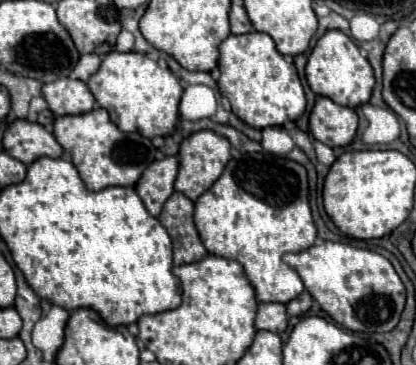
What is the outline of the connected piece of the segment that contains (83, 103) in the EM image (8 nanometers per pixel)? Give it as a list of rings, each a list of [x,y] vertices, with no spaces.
[[[59,78],[55,82],[45,84],[43,96],[55,116],[85,114],[91,112],[95,106],[95,96],[91,94],[89,86],[73,78]]]

